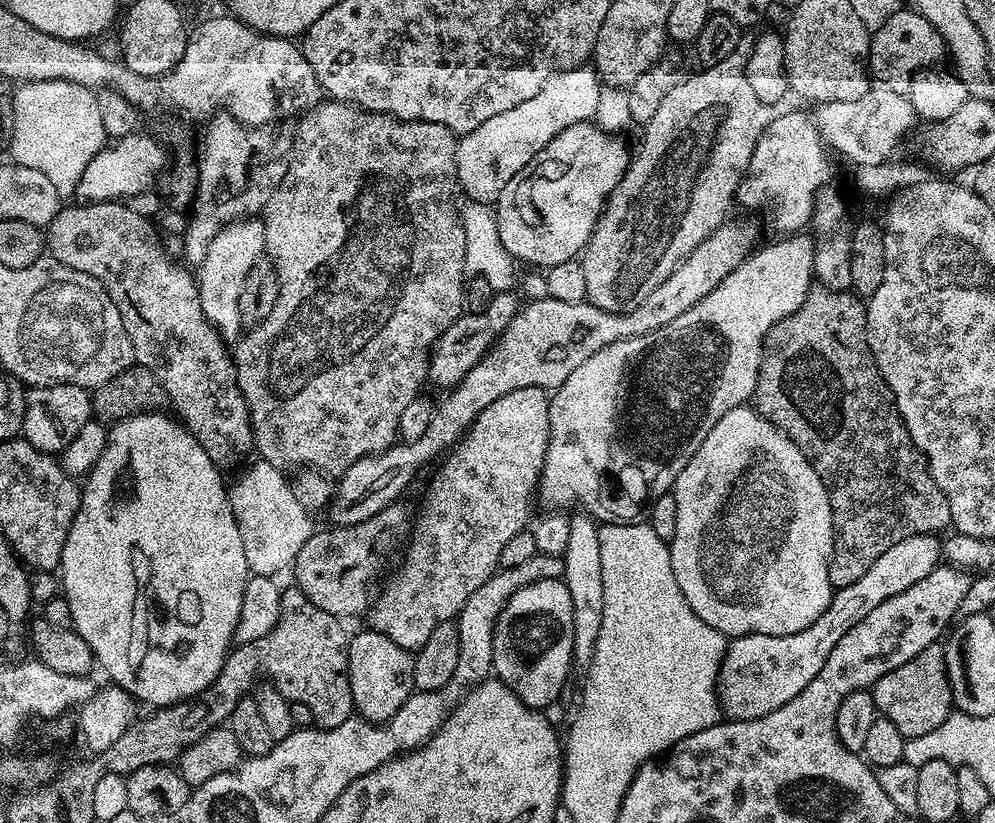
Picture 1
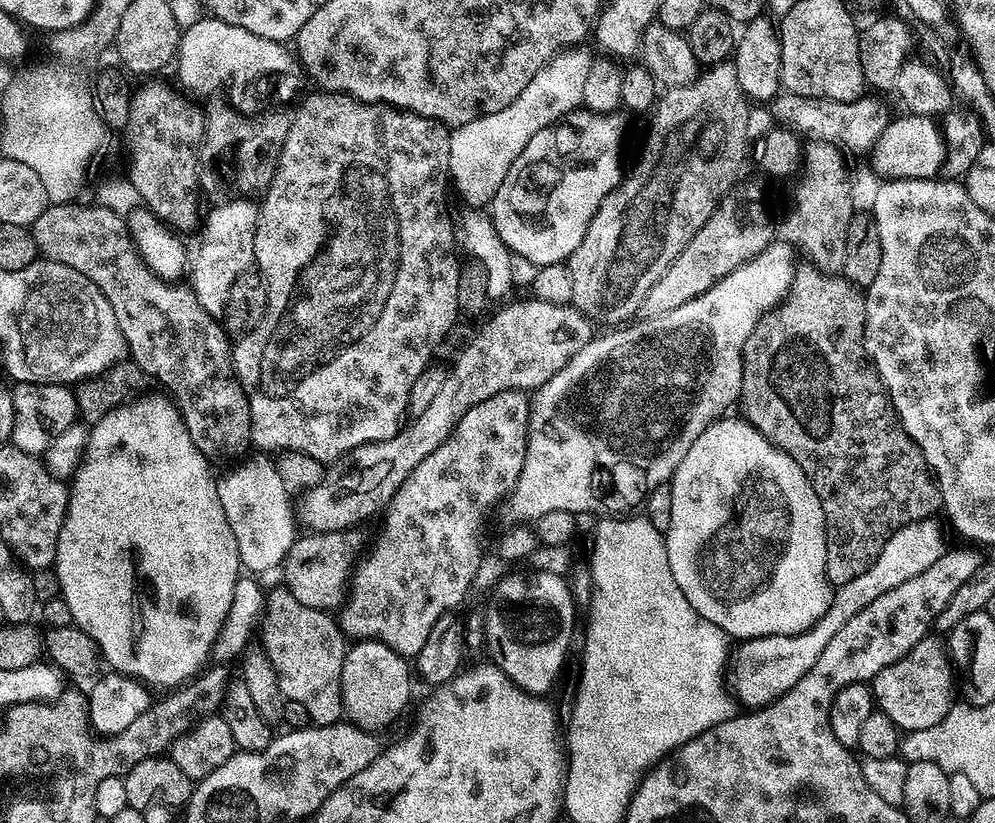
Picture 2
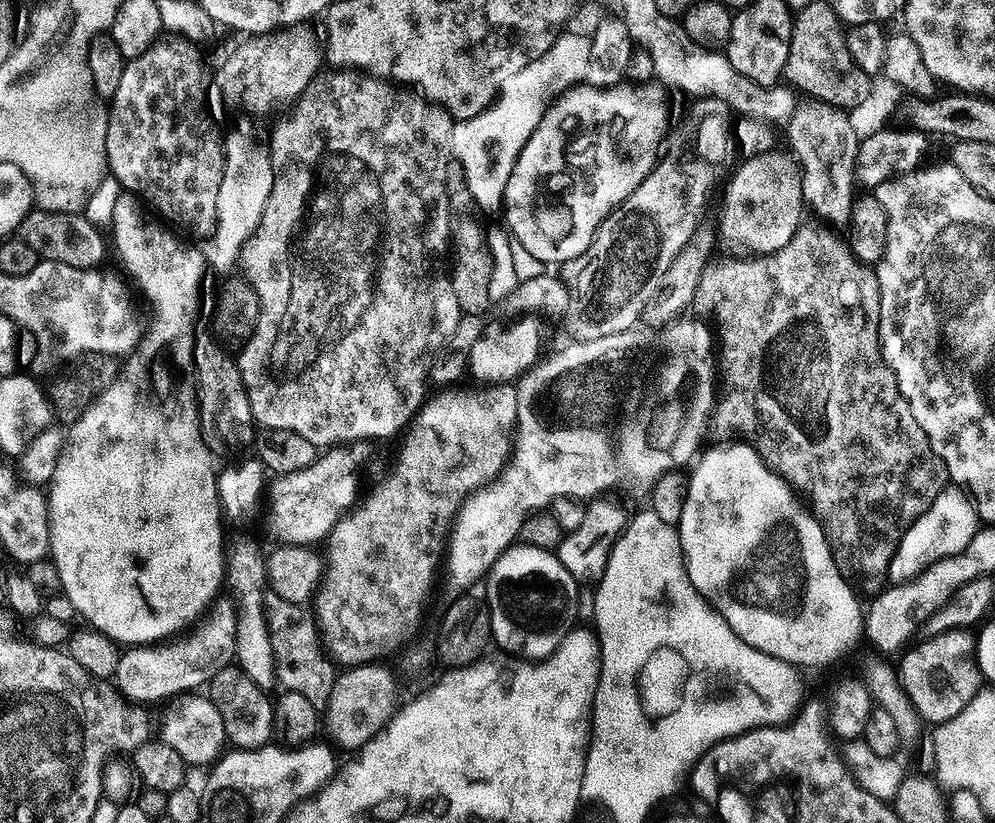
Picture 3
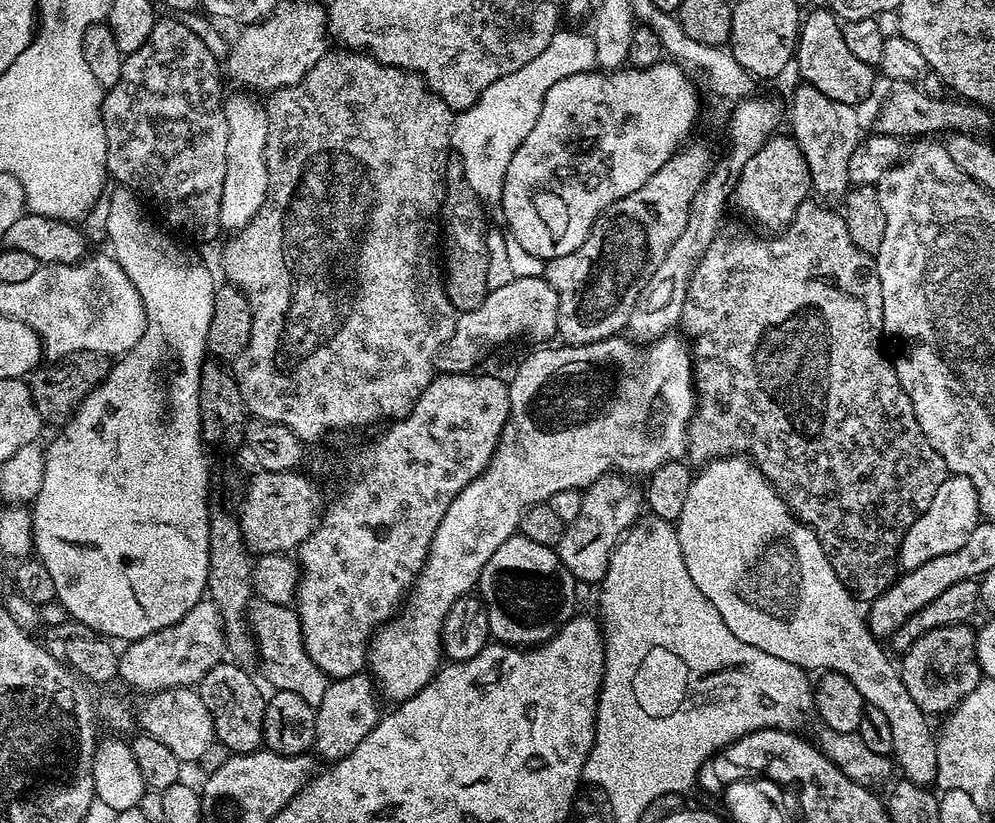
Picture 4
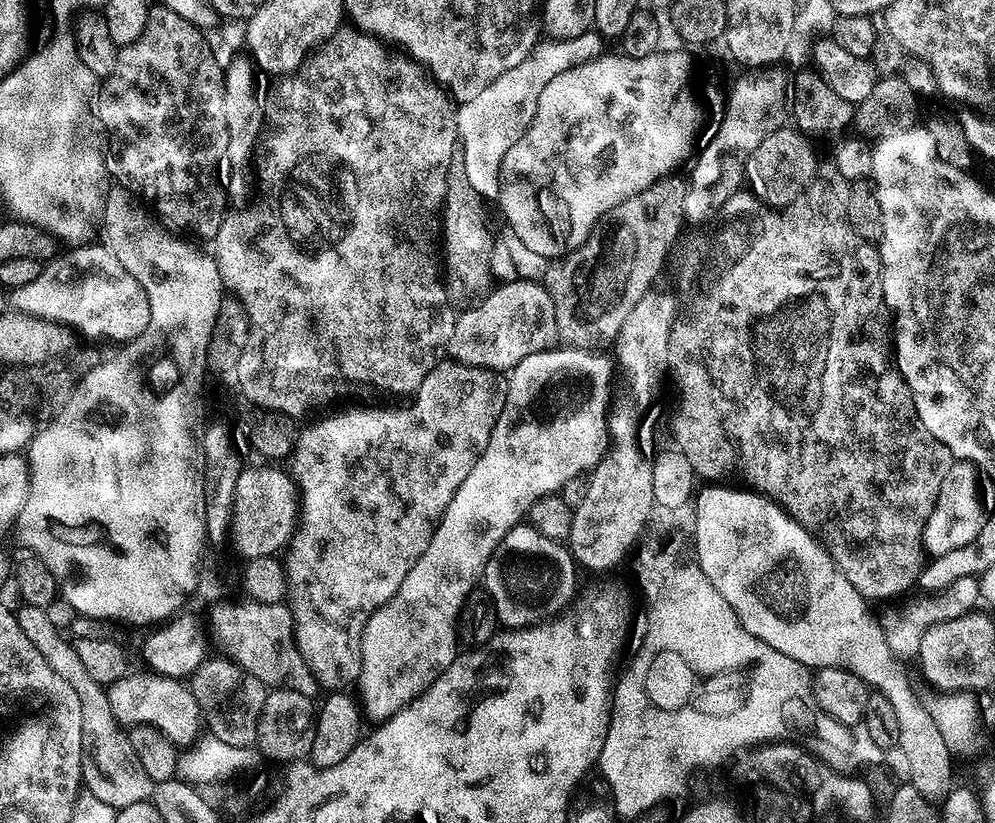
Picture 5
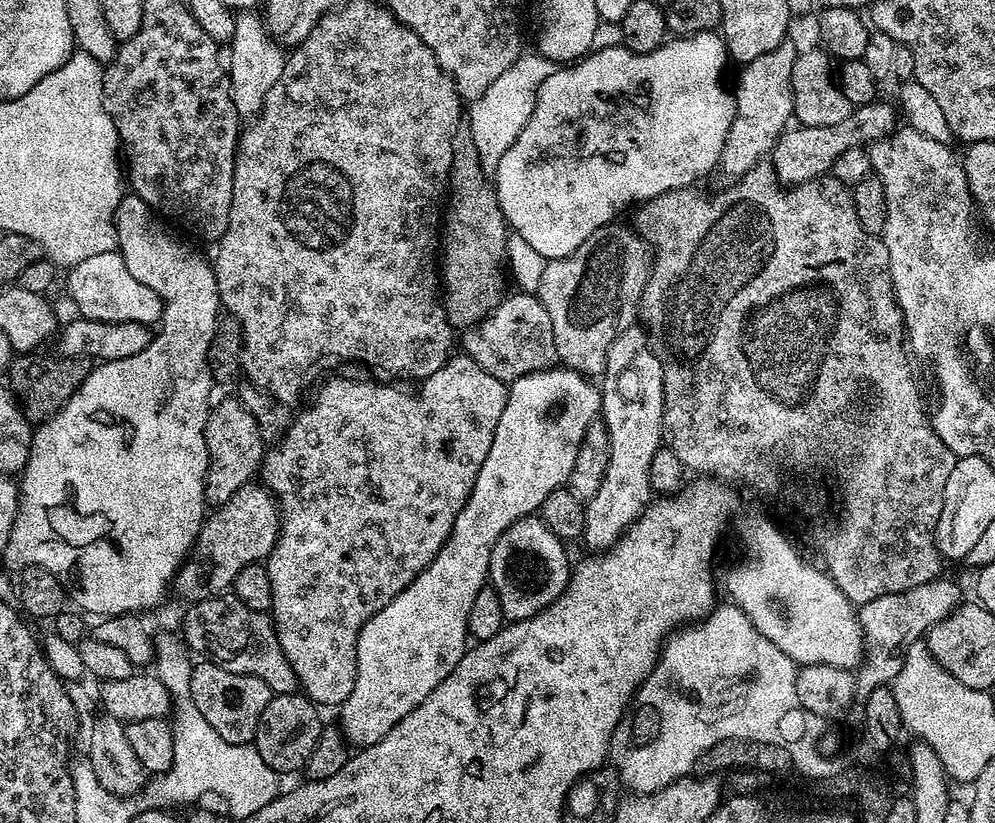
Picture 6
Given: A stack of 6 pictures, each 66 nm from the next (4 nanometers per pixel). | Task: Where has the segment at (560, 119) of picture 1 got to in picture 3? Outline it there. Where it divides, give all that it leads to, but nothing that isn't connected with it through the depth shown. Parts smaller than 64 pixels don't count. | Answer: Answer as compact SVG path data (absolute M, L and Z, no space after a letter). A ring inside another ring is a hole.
M571 30L561 33L561 36L555 40L554 46L546 54L542 54L534 62L528 63L503 84L495 103L490 108L487 108L482 114L475 115L474 118L459 120L453 125L451 132L452 154L463 168L468 193L478 208L481 207L488 212L496 211L497 213L503 207L506 184L513 172L513 164L517 161L522 146L529 140L530 134L537 128L538 122L542 120L546 110L558 96L584 82L591 45L591 37L585 33L584 35L572 33Z

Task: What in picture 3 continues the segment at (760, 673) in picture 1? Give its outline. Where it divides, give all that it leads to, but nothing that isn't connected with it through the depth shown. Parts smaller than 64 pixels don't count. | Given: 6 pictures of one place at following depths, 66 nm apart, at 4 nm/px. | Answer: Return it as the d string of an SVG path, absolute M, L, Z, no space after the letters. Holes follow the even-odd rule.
M958 486L944 487L938 498L934 498L930 510L926 510L904 531L904 536L896 547L896 553L888 563L887 579L890 578L892 584L903 584L905 580L913 580L934 562L958 554L958 550L966 550L977 527L976 509L964 490Z

